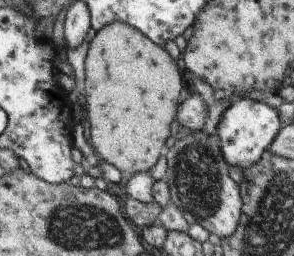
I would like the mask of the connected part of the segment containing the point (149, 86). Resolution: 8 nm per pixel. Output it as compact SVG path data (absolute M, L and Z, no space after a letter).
M115 21L96 33L87 55L87 100L89 100L90 137L96 152L123 172L127 178L137 173L149 172L159 158L163 148L171 138L171 124L179 112L179 100L183 92L181 66L171 58L171 54L153 42L138 28L126 22Z

